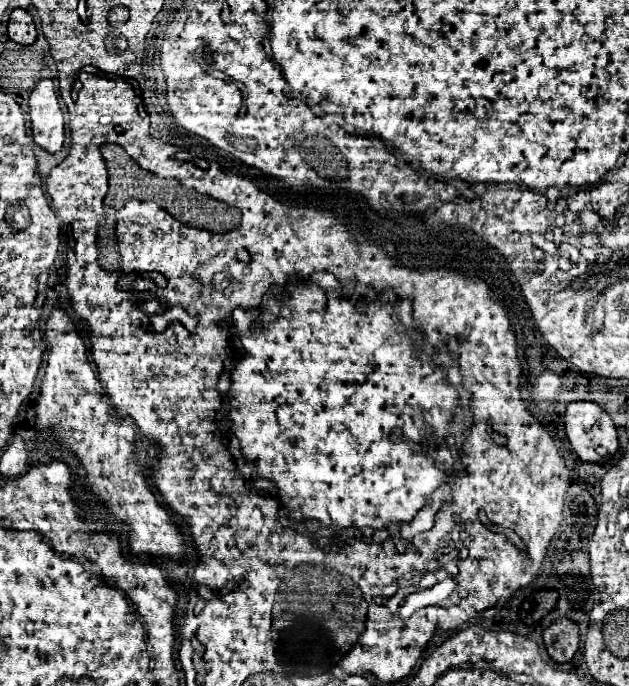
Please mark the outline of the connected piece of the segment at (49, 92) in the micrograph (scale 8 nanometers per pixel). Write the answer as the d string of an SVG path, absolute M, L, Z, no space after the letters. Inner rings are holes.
M42 79L30 93L28 103L20 105L20 108L26 121L26 132L31 141L50 153L60 151L64 143L64 117L62 117L52 81Z

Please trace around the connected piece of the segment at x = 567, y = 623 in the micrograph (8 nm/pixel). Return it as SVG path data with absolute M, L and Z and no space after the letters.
M558 619L544 631L544 645L556 663L572 661L578 651L578 625L570 619Z

